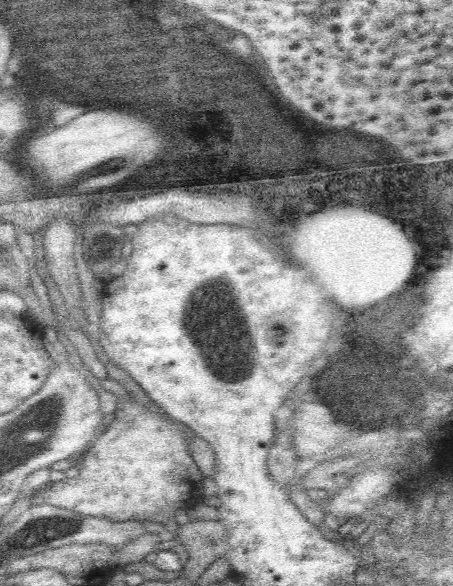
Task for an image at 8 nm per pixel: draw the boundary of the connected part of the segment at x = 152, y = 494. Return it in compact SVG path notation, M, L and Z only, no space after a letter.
M124 399L118 403L114 415L109 417L86 451L78 459L76 467L78 475L66 481L52 482L49 488L42 487L29 493L26 503L34 505L52 505L74 511L82 515L97 517L110 522L122 522L137 519L152 520L162 523L173 519L173 513L180 509L188 509L196 501L201 501L203 495L203 474L195 464L189 452L189 435L194 430L179 422L172 423L169 416L158 415L144 409L136 401Z

